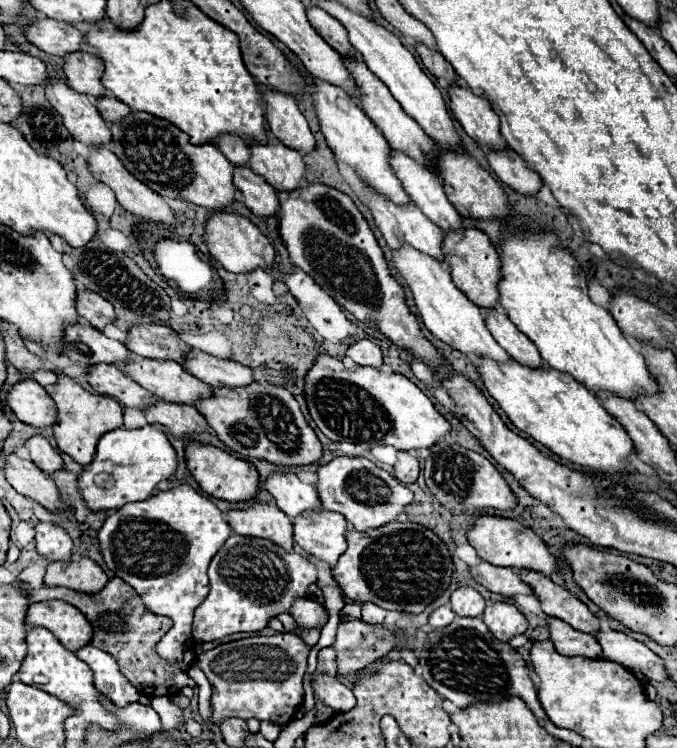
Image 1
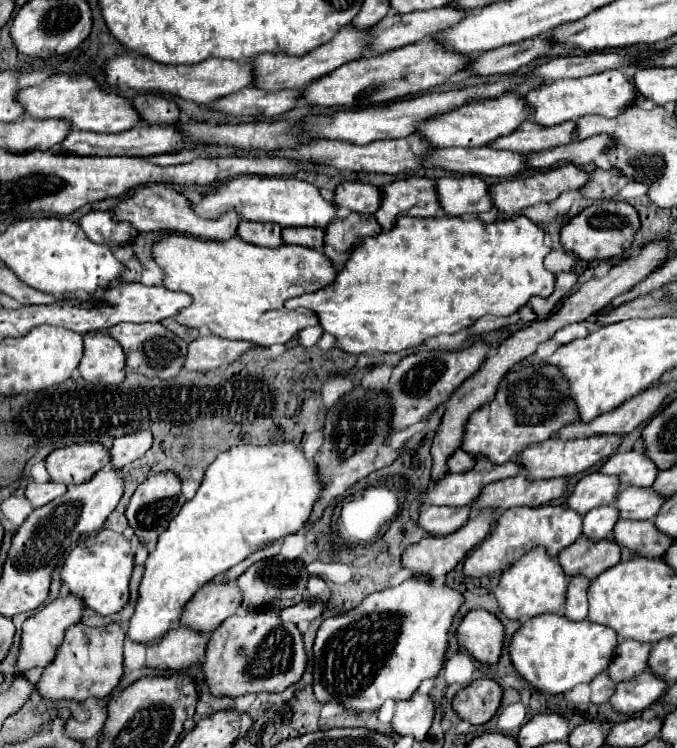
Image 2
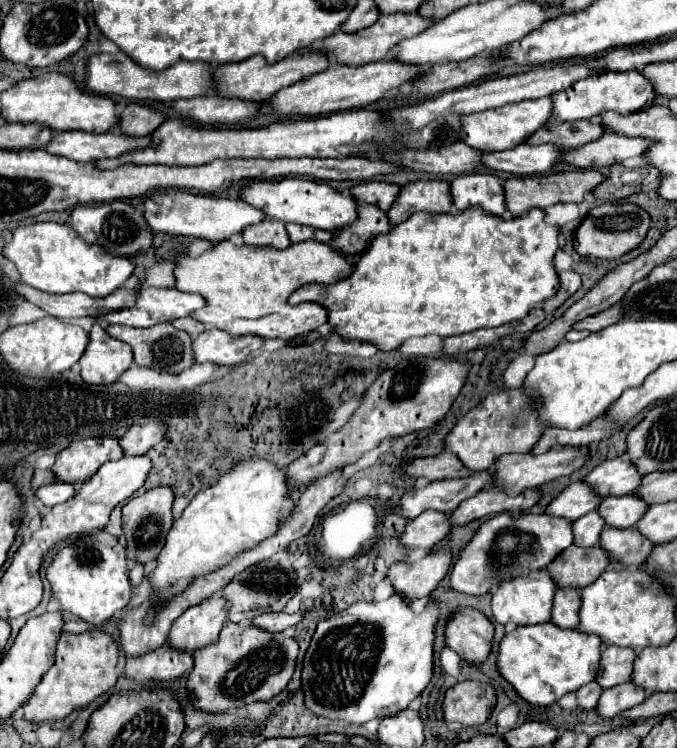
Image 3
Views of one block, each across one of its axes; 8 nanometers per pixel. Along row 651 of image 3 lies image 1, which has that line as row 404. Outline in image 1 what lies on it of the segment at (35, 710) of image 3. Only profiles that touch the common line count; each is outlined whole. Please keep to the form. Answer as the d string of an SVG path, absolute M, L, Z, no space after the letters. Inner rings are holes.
M60 376L56 386L46 386L46 392L54 398L58 406L58 422L52 426L54 436L58 442L58 448L72 456L78 464L86 466L94 460L96 456L96 444L98 440L110 432L122 426L122 408L116 400L104 398L104 396L94 396L80 388L72 378Z

